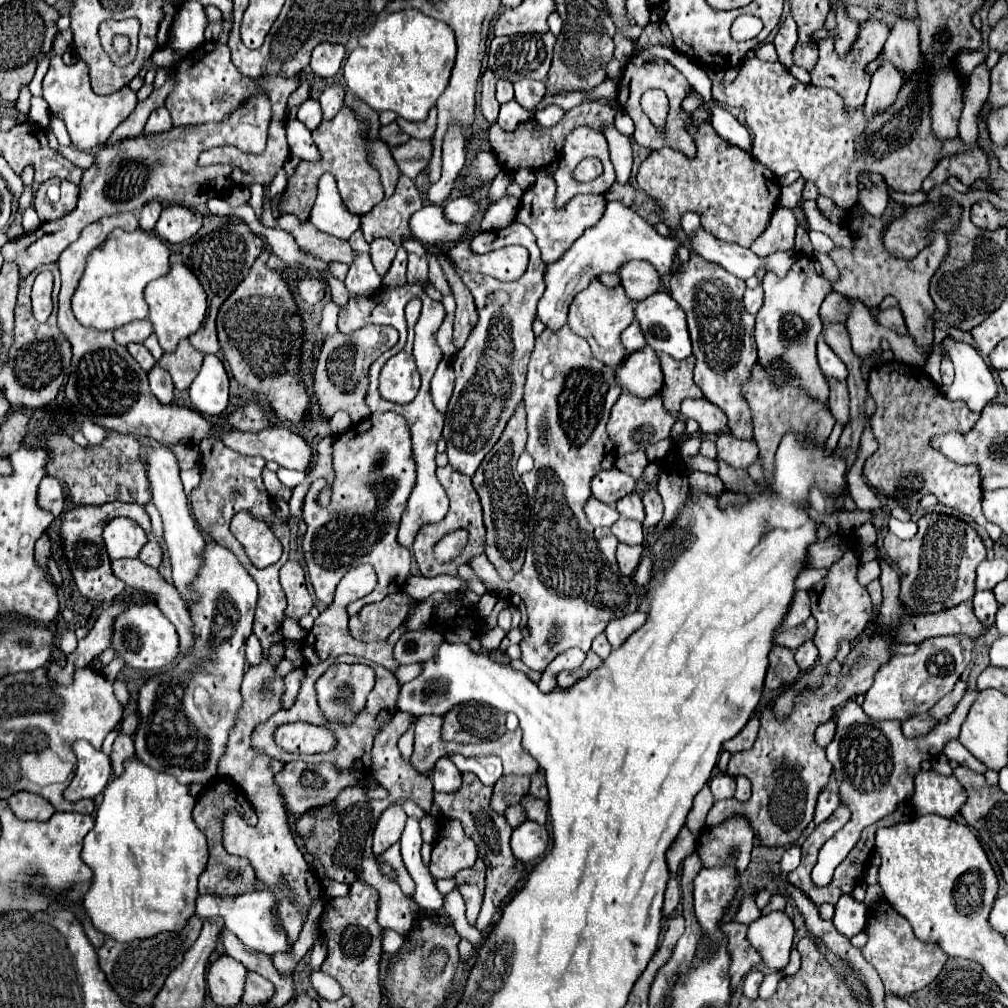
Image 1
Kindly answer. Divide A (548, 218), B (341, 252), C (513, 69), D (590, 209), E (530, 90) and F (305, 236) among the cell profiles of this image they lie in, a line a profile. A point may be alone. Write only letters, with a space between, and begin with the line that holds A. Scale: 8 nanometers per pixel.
A D
B F
C
E

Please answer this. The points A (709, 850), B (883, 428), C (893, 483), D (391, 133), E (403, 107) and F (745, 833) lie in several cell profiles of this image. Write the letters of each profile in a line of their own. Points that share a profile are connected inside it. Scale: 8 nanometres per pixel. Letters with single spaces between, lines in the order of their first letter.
A F
B C
D
E

